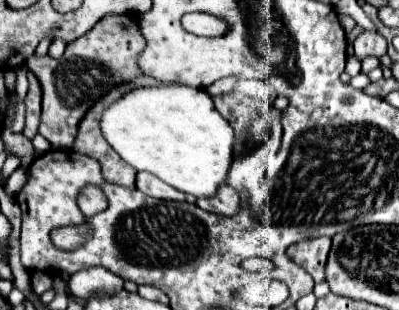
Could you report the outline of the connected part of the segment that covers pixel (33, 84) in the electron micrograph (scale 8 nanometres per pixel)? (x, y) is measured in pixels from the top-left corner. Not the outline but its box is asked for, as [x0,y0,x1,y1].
[24,71,42,139]

